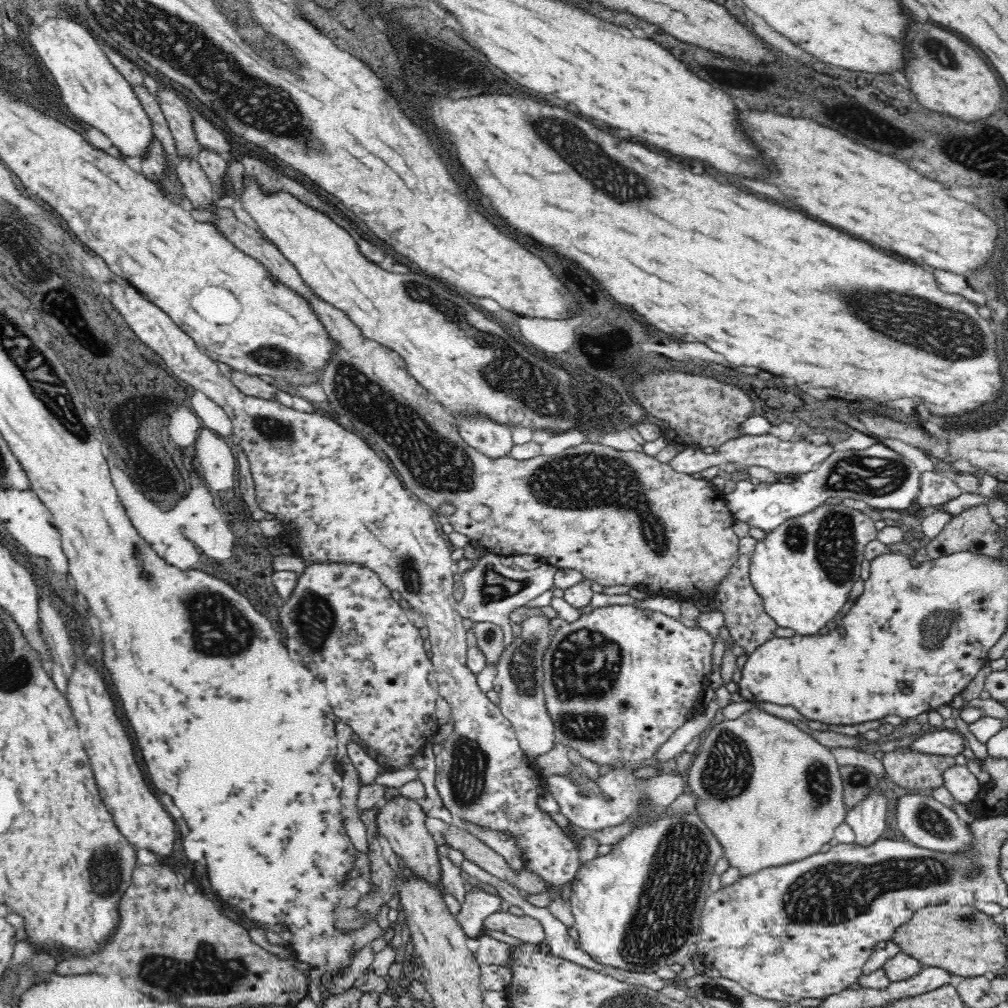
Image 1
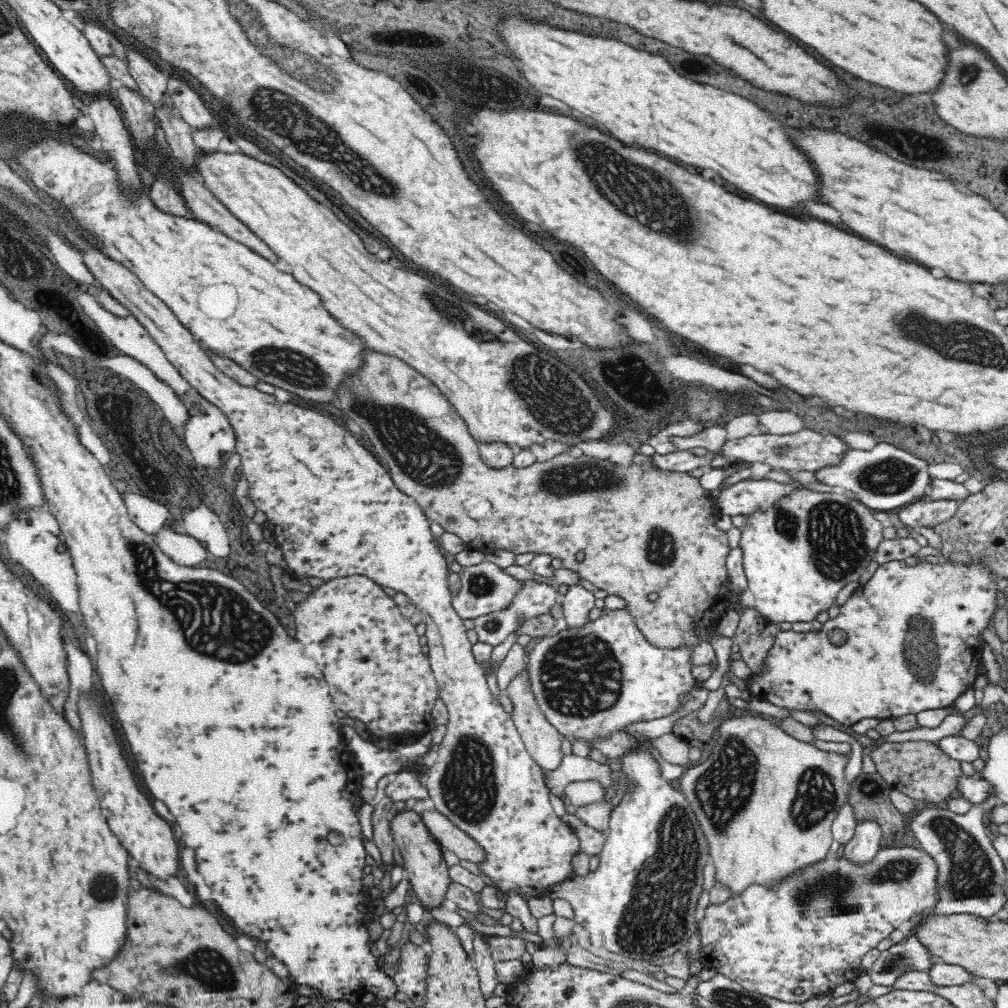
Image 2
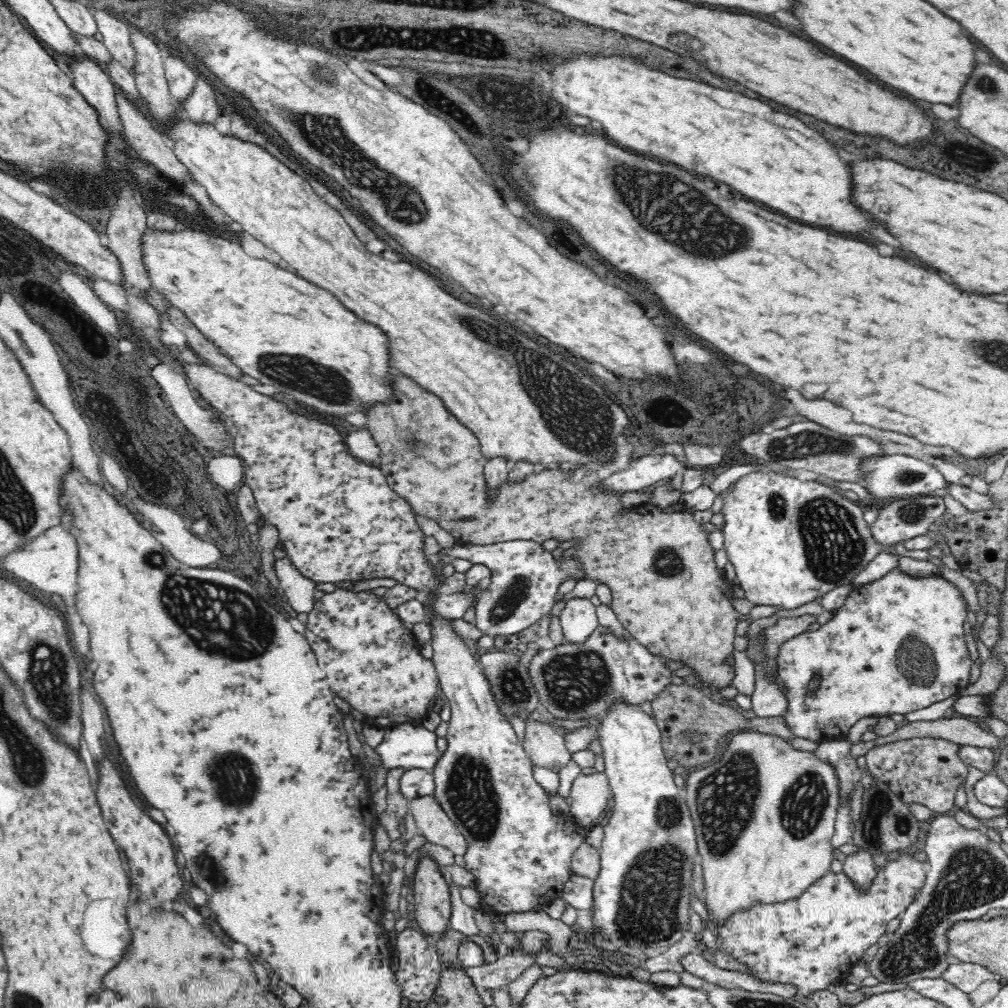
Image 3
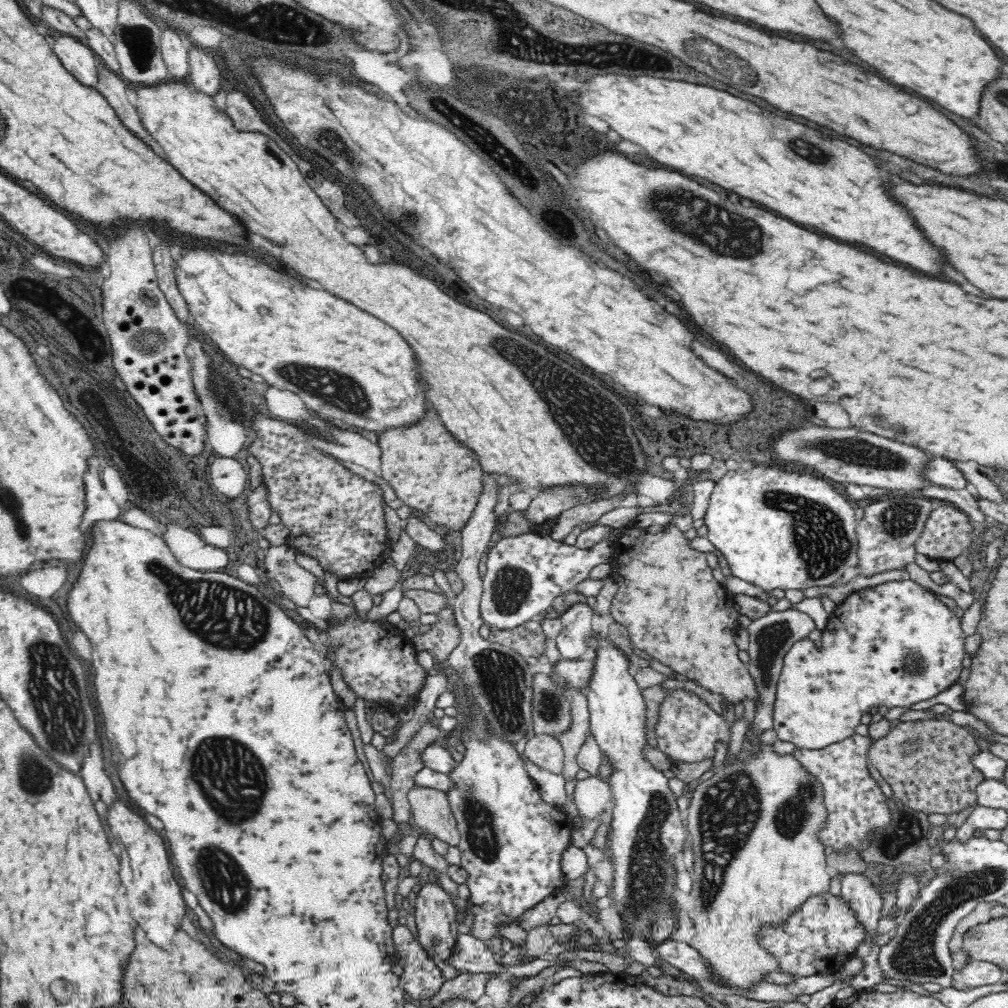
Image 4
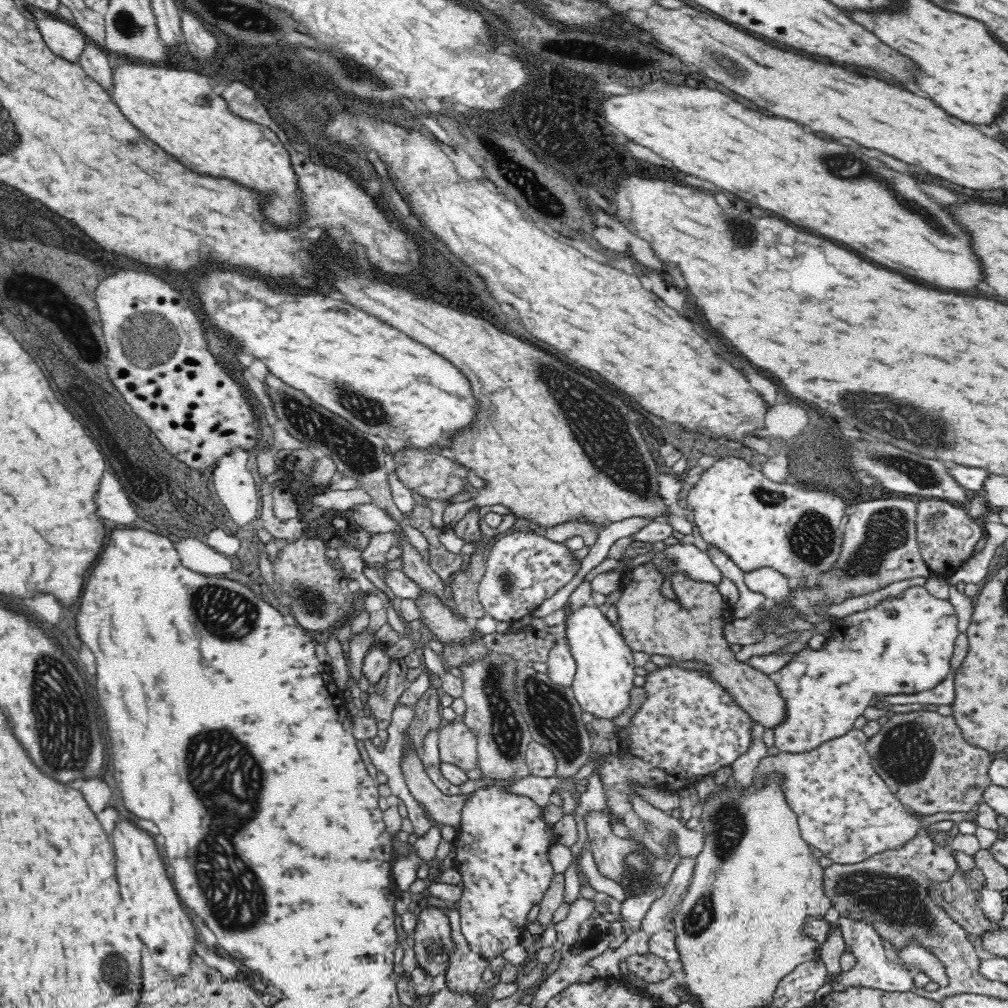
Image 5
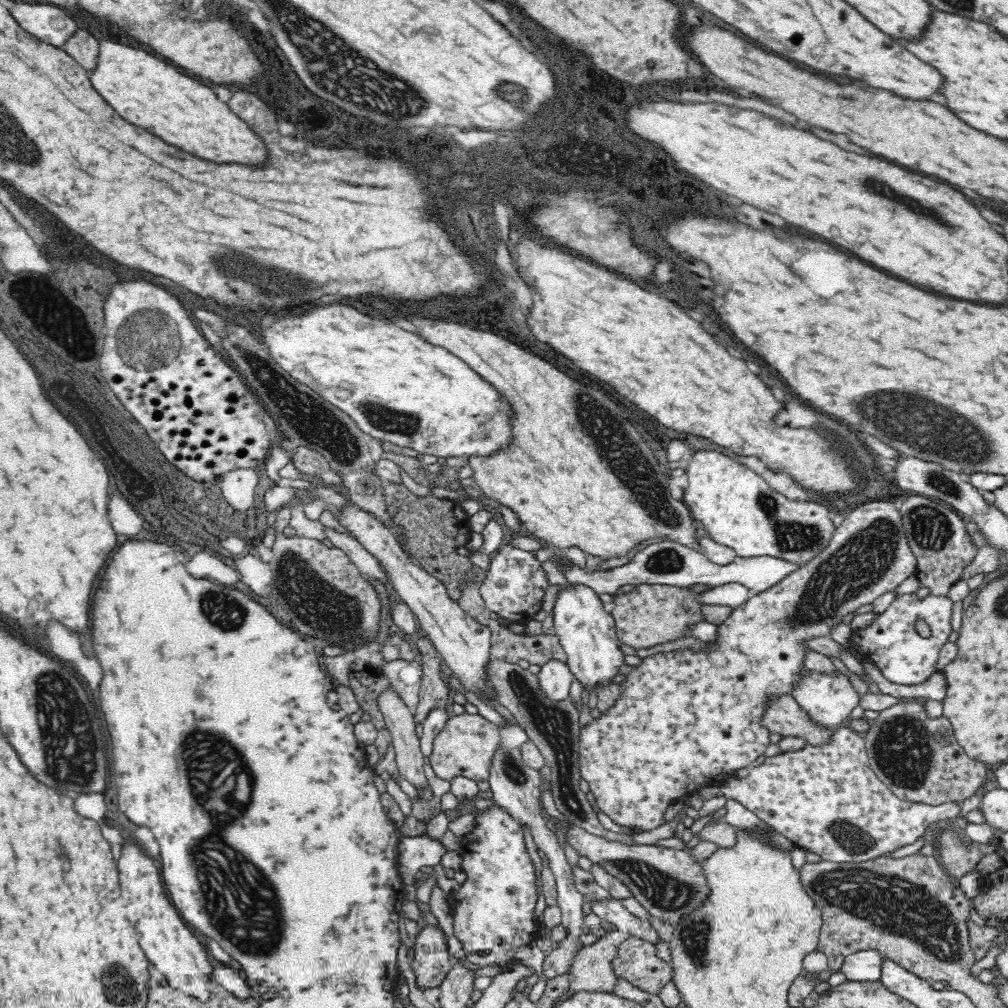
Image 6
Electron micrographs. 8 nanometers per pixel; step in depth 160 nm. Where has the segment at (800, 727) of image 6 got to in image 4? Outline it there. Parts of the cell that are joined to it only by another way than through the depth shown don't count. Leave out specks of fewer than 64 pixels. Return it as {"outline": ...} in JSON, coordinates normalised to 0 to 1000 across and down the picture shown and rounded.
{"outline":[[[671,520],[651,523],[643,521],[637,524],[637,532],[631,532],[631,548],[629,536],[625,542],[611,540],[611,550],[607,555],[607,573],[613,581],[610,592],[606,596],[605,606],[609,615],[623,622],[626,636],[631,643],[642,647],[657,659],[664,661],[668,667],[677,669],[698,681],[704,687],[715,688],[726,698],[736,698],[740,691],[749,696],[748,678],[743,672],[741,660],[732,652],[732,641],[728,637],[735,609],[730,605],[727,588],[722,587],[716,577],[711,576],[707,564],[702,560],[700,549],[687,544],[681,527]]]}

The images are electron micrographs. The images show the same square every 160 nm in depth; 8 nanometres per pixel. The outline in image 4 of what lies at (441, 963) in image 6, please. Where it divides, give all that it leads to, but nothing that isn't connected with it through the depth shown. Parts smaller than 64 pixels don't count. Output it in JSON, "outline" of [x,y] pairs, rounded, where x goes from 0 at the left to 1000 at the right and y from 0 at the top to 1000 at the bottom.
{"outline":[[[421,874],[414,886],[412,897],[412,921],[415,933],[427,949],[435,954],[447,950],[451,943],[452,935],[456,929],[452,913],[452,904],[446,889],[440,884],[437,876]]]}

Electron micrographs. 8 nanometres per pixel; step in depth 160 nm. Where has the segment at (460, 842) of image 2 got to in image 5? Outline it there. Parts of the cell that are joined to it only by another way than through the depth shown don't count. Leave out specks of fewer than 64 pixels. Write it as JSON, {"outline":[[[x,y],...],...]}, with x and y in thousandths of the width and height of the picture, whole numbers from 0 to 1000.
{"outline":[[[406,743],[400,744],[397,760],[403,781],[409,792],[423,805],[431,819],[454,822],[461,790],[443,790],[425,772],[418,751]]]}

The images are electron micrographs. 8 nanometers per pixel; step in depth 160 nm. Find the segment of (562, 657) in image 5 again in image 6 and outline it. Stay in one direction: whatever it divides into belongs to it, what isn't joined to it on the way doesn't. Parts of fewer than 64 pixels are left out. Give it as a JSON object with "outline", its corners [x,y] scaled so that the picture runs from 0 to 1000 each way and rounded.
{"outline":[[[546,654],[537,661],[533,670],[538,684],[546,689],[546,693],[560,694],[564,690],[569,671],[562,657]]]}

